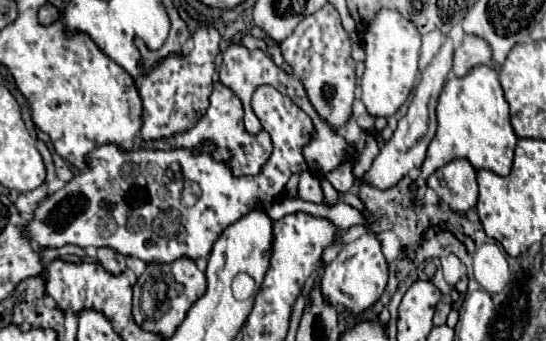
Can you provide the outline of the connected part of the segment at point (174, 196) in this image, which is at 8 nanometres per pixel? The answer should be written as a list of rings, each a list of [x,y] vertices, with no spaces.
[[[272,85],[256,89],[252,109],[274,143],[270,161],[256,177],[234,177],[226,161],[212,157],[214,145],[210,141],[202,141],[198,153],[194,149],[160,151],[146,147],[124,151],[116,143],[106,143],[88,153],[88,169],[74,175],[66,187],[48,195],[38,205],[24,229],[24,237],[40,249],[58,249],[64,245],[112,247],[122,255],[140,257],[146,263],[208,255],[226,227],[256,209],[260,201],[268,201],[270,207],[276,195],[286,189],[290,175],[308,169],[302,147],[314,133],[310,117]]]

